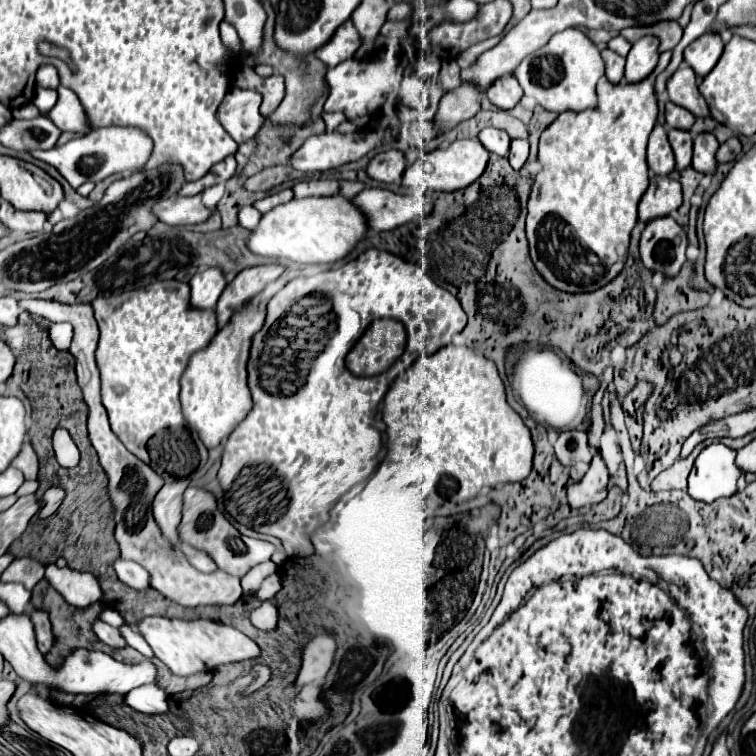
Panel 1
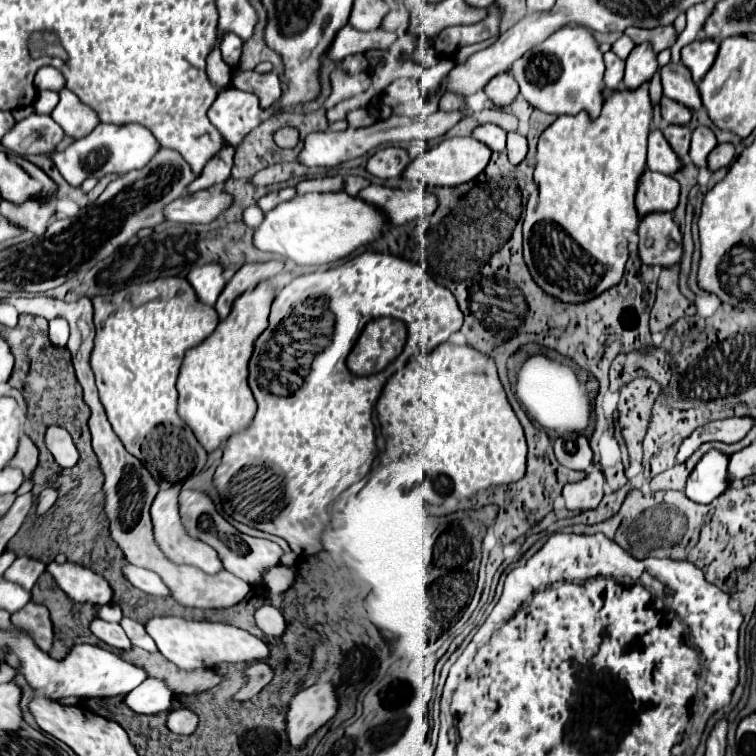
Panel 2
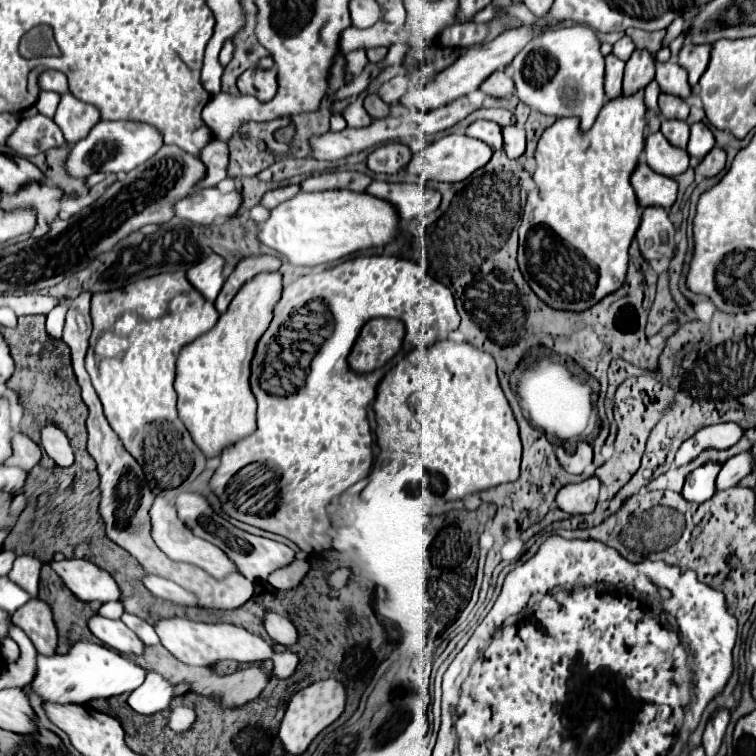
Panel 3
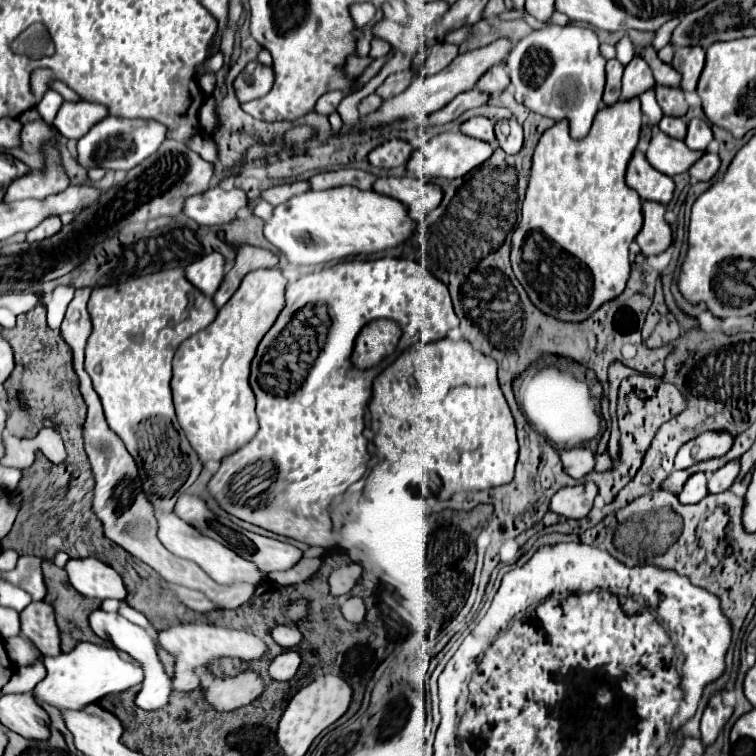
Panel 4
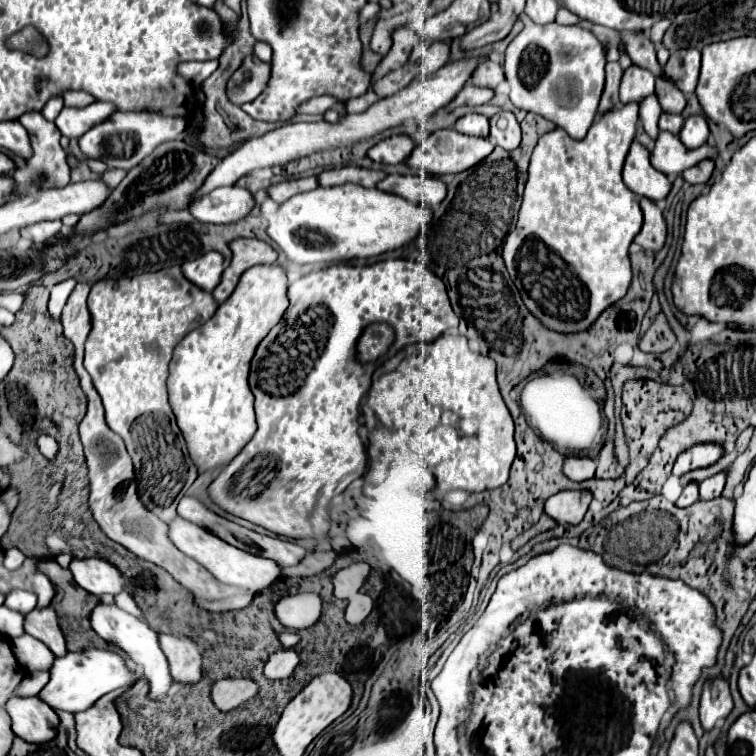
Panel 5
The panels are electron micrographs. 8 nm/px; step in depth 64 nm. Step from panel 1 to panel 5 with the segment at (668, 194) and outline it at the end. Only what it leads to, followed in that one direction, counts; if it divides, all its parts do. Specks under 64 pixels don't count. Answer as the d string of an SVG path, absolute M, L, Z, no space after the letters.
M634 142L628 152L622 178L634 194L650 200L664 200L672 190L670 180L652 168L648 160L648 148L638 142Z

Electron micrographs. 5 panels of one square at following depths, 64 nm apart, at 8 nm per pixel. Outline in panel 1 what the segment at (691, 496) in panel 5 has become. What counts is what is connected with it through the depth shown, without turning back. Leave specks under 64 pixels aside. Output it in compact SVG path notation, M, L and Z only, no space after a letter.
M712 442L694 462L688 476L688 494L702 502L734 496L742 474L744 472L736 466L736 450L722 442Z

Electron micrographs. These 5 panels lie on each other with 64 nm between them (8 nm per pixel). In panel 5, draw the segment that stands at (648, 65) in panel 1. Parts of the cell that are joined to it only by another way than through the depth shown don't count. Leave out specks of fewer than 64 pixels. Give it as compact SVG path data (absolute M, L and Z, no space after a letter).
M632 64L624 70L622 84L620 84L620 100L622 104L628 102L640 102L644 96L650 96L654 92L654 76L646 68Z

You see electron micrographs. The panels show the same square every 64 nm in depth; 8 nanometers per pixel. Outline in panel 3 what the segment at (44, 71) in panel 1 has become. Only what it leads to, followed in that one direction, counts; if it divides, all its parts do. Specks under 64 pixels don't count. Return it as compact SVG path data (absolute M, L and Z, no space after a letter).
M46 70L40 74L38 78L38 86L42 90L54 90L58 94L64 94L68 92L68 84L66 84L66 76L58 70Z

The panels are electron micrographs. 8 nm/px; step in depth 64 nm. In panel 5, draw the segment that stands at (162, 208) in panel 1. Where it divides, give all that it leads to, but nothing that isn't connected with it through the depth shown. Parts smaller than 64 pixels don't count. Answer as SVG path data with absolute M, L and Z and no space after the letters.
M226 186L216 188L188 206L190 214L198 222L206 224L230 224L244 218L254 208L254 198L246 188Z

